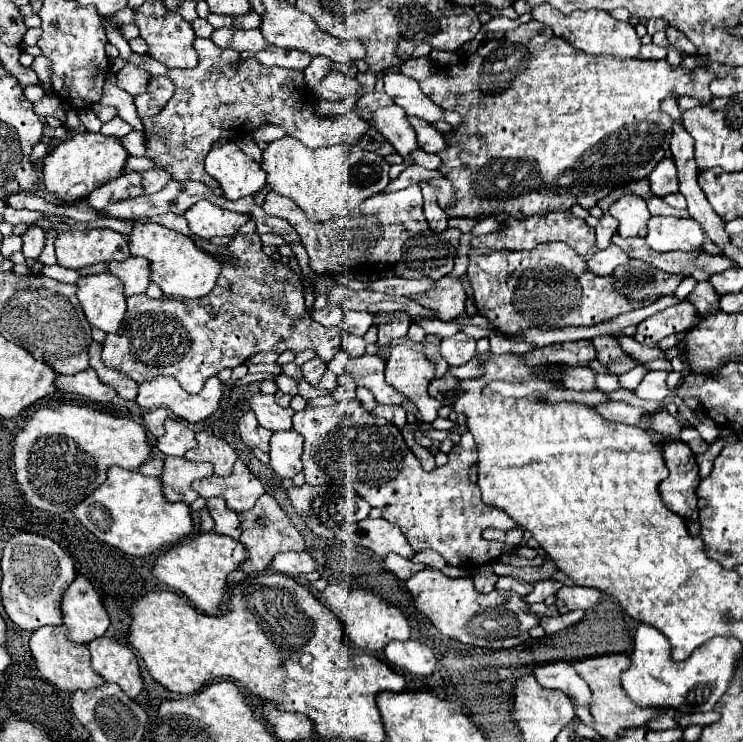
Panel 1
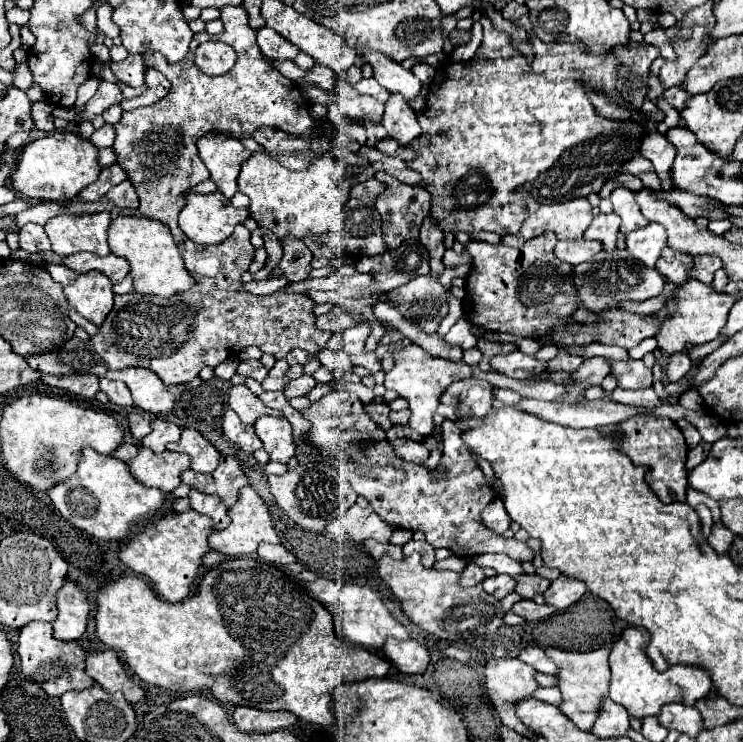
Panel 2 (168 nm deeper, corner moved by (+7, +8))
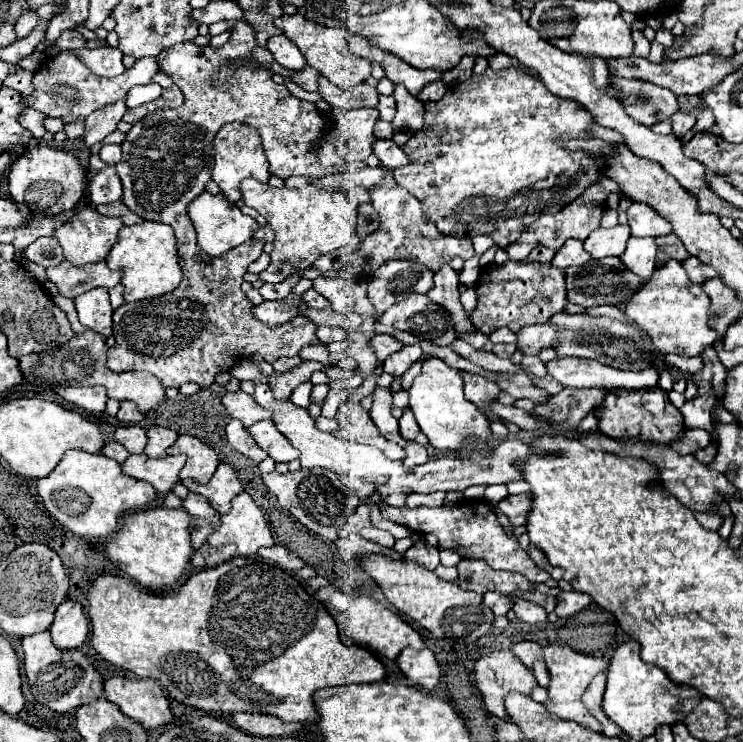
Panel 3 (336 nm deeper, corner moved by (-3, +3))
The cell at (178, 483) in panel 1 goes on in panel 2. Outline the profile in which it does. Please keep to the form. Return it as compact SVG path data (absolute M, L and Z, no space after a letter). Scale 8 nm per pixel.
M140 446L138 454L130 458L126 466L140 484L160 488L162 492L172 492L180 484L180 472L190 468L190 458L168 450L156 454Z

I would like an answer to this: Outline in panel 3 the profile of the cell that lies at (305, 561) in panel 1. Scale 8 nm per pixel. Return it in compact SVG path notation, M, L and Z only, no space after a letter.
M274 545L274 547L262 547L258 551L258 555L264 557L264 559L270 559L276 565L280 565L284 569L290 569L290 571L296 571L296 569L302 569L304 567L304 561L300 557L296 557L294 553L290 553L284 547L278 547L278 545Z

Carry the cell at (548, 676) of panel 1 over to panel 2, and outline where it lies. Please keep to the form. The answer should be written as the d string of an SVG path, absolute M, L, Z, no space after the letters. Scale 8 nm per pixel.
M526 646L520 650L518 660L522 660L524 664L532 666L538 672L546 672L546 674L556 674L556 664L552 660L546 658L544 650L540 646Z

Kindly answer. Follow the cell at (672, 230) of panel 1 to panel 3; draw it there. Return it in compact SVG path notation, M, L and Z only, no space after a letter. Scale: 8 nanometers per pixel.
M630 237L624 255L620 257L626 269L636 273L642 281L648 281L656 271L658 245L654 237Z

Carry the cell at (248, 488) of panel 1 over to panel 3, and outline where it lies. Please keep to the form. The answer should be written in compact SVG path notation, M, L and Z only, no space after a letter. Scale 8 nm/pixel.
M220 463L214 477L206 485L200 485L192 479L182 479L182 485L186 485L188 491L192 491L192 493L200 493L200 495L208 497L210 503L214 505L214 509L222 515L228 513L228 509L232 507L230 505L232 497L236 497L238 493L244 491L236 471L228 463Z

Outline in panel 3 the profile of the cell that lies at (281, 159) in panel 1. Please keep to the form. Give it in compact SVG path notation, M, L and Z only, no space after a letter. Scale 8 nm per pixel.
M252 177L244 179L240 189L244 203L254 207L276 233L274 249L270 253L272 261L268 269L258 275L266 283L280 283L292 273L302 273L304 269L312 267L320 255L348 245L356 235L358 201L352 201L342 189L270 187L268 183Z

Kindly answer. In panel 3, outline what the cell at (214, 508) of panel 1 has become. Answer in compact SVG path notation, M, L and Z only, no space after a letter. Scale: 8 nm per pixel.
M190 493L184 499L184 509L192 515L192 545L198 549L220 527L220 513L212 509L212 503L206 497L196 493Z

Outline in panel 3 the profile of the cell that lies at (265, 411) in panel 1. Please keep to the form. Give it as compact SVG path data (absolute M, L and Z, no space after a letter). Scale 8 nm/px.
M236 391L236 393L226 393L222 397L222 403L226 405L230 417L240 419L244 423L244 427L254 425L256 421L262 419L272 419L272 413L262 409L260 405L256 405L252 395L246 395L244 391Z

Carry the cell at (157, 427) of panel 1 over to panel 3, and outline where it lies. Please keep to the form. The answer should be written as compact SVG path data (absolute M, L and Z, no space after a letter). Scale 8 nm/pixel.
M140 425L118 427L114 439L120 441L120 443L124 443L124 447L130 453L142 453L144 451L144 445L146 445L146 429L140 427Z

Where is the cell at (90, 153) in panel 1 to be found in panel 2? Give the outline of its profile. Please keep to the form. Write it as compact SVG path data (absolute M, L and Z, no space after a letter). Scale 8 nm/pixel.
M52 132L44 138L28 142L20 152L14 172L10 174L10 186L22 194L22 198L32 200L58 200L66 202L78 196L82 188L92 184L100 172L98 164L98 150L90 140L82 140L78 134L72 132Z

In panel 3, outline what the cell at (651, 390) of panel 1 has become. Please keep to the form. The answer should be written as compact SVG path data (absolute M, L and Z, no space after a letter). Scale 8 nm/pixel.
M558 357L550 361L548 375L558 379L564 387L604 387L604 389L646 389L658 385L658 371L646 367L642 371L620 371L596 359Z

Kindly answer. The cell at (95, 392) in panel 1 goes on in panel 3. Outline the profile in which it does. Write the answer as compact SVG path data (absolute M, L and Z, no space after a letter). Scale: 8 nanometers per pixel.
M56 387L56 393L90 413L104 411L108 401L108 395L102 387Z

